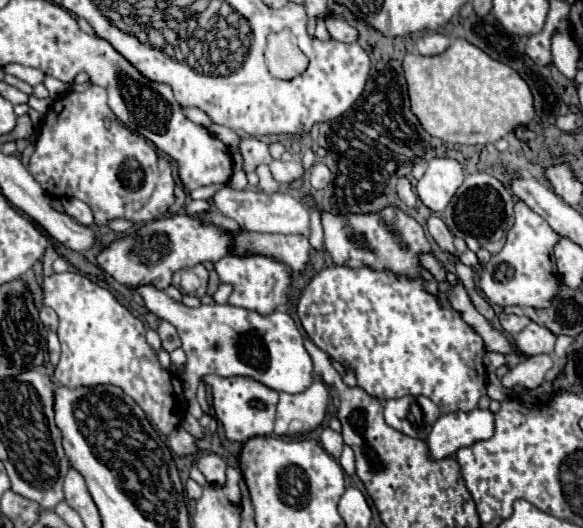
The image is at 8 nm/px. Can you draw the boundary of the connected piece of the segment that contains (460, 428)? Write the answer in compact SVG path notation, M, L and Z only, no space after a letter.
M474 409L474 411L456 411L442 415L428 439L428 451L434 461L452 457L460 447L470 447L478 441L490 439L494 433L494 415L490 411Z

